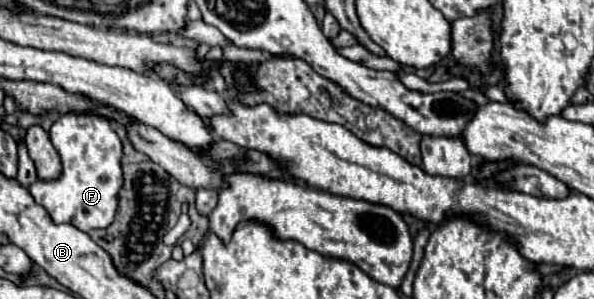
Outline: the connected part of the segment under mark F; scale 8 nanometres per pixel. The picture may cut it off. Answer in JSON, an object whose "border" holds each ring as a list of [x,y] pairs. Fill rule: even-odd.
{"border":[[[60,115],[52,129],[50,139],[56,147],[56,151],[62,157],[62,175],[56,181],[36,181],[28,187],[34,201],[46,209],[50,219],[54,223],[70,223],[80,231],[90,231],[96,227],[106,229],[114,221],[114,213],[118,207],[118,191],[122,189],[122,169],[120,169],[120,157],[122,157],[122,141],[110,127],[106,119],[100,117],[86,117],[86,115]]]}

